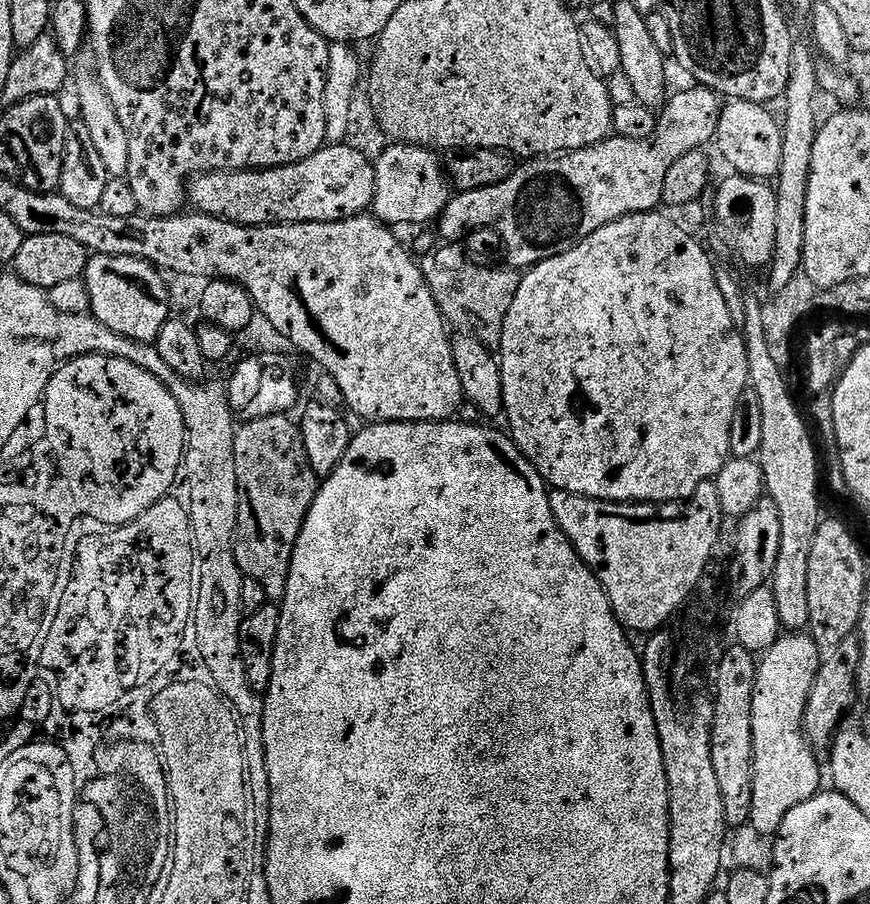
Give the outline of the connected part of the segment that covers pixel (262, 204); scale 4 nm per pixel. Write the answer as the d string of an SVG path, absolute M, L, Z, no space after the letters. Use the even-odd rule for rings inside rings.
M325 146L316 156L284 168L202 174L191 183L191 203L193 200L203 215L229 220L246 228L264 228L268 224L329 224L367 213L376 199L375 163L361 159L342 146L332 147Z

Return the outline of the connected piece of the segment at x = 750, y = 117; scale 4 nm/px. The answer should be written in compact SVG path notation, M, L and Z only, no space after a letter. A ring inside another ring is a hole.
M725 105L721 109L720 119L732 124L719 124L716 139L718 150L726 156L737 175L761 182L779 177L783 162L783 129L779 123L776 124L768 110L760 106Z

